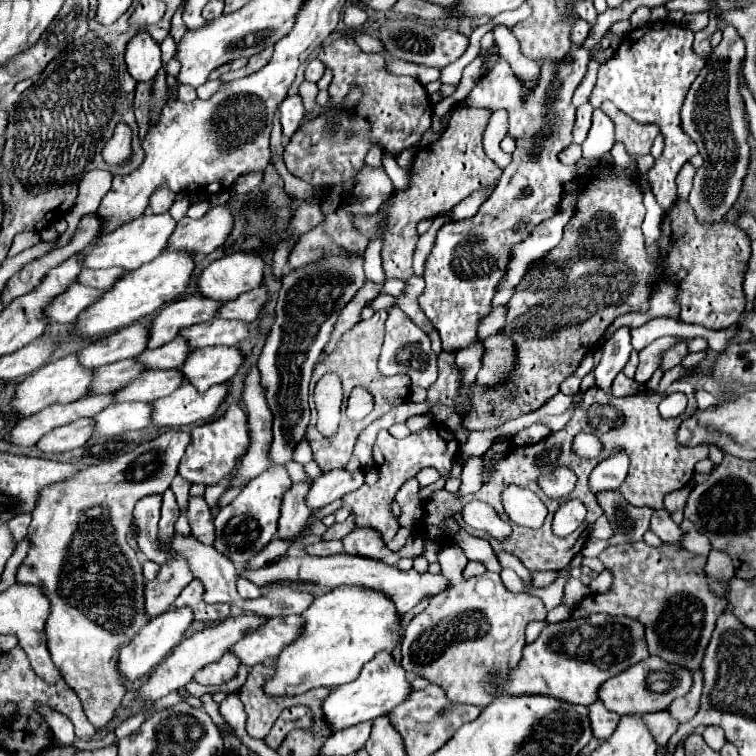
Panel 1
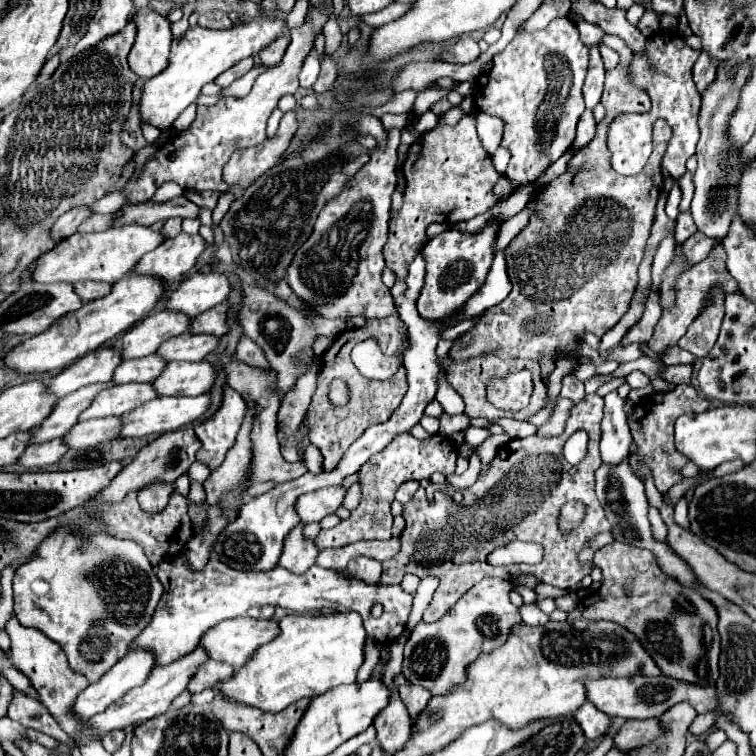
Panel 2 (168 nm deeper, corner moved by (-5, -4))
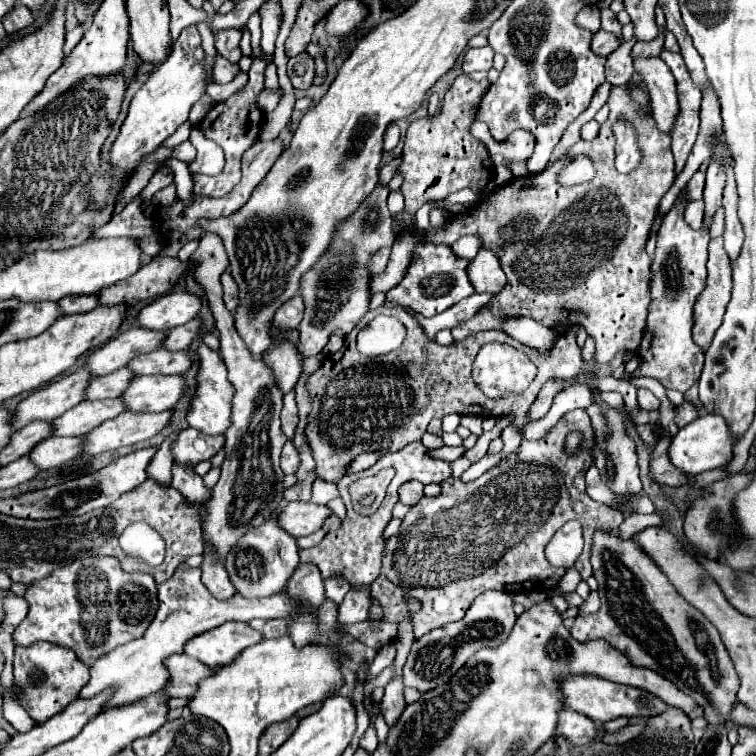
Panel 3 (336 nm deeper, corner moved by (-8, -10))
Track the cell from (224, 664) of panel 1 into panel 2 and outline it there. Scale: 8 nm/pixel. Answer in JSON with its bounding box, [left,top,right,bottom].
[187,660,235,694]

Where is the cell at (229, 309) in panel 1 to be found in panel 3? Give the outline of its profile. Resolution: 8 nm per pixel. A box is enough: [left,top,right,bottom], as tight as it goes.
[164,318,202,350]

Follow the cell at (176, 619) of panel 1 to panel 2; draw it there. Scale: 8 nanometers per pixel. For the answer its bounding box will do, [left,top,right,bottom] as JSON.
[73,650,155,720]

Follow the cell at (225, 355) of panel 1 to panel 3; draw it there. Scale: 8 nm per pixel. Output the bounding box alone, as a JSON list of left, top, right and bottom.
[122,374,186,412]

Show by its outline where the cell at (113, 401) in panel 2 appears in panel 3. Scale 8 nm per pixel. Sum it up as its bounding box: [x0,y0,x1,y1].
[52,398,126,436]

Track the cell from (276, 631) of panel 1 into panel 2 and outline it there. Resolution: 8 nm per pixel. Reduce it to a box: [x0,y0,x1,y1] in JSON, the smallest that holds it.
[199,616,277,670]

